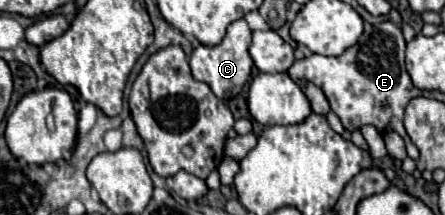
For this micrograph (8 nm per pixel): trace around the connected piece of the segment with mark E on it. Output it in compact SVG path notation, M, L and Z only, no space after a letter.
M386 20L376 26L368 24L360 40L352 48L348 48L344 54L334 58L312 54L308 58L296 60L288 70L288 74L292 80L304 78L314 82L318 88L322 88L326 98L330 100L334 114L342 120L346 130L352 132L364 124L370 124L380 132L394 130L404 138L408 156L412 160L418 160L418 148L408 138L402 124L402 116L404 116L406 104L414 96L422 96L424 92L418 90L410 80L410 74L404 62L404 50L406 50L406 42L404 42L402 30L390 20Z

